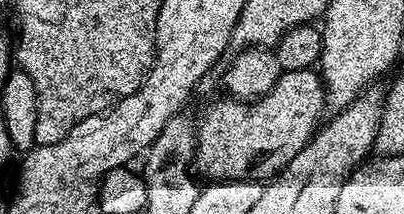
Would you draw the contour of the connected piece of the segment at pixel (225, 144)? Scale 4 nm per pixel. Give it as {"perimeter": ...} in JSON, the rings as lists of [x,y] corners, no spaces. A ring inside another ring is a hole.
{"perimeter":[[[315,69],[280,72],[277,83],[273,83],[271,92],[264,97],[256,97],[248,104],[246,100],[224,96],[224,101],[215,101],[203,113],[203,122],[197,125],[197,152],[194,164],[199,164],[198,172],[204,173],[207,179],[216,181],[257,181],[266,182],[279,173],[301,147],[311,142],[320,128],[319,116],[325,110],[325,94],[322,76]]]}

